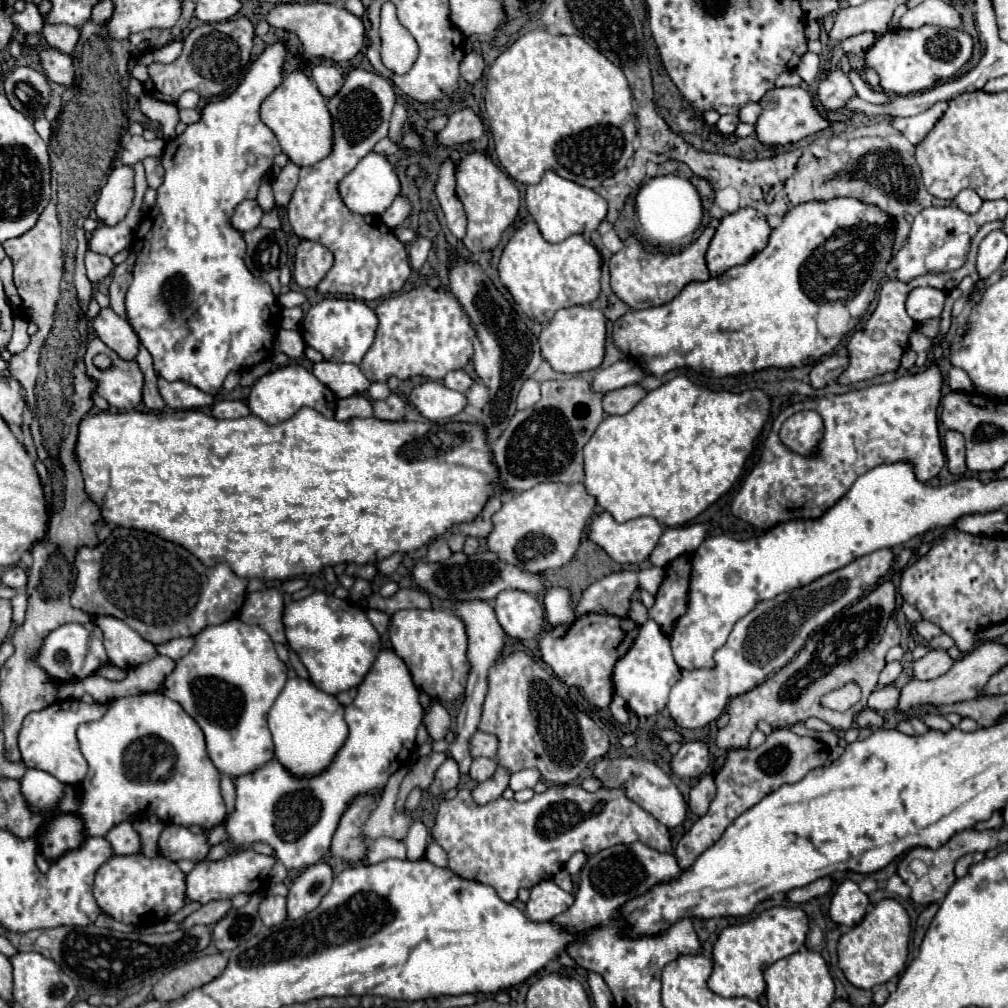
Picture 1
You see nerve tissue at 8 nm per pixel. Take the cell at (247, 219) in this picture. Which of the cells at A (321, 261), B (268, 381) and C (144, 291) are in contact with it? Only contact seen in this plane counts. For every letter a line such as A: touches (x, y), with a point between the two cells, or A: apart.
A: apart
B: apart
C: touches (233, 214)

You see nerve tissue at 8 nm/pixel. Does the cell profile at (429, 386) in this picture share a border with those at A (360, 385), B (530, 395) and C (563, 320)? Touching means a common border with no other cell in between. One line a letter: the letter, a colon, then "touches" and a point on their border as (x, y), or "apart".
A: apart
B: apart
C: apart

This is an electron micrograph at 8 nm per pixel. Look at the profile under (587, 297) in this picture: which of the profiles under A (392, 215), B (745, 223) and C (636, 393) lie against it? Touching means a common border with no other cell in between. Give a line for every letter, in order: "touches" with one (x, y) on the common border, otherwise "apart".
A: apart
B: apart
C: apart

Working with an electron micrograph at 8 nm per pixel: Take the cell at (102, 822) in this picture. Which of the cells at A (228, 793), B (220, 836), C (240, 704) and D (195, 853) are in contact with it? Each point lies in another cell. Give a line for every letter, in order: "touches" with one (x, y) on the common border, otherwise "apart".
A: touches (221, 794)
B: touches (214, 827)
C: touches (197, 725)
D: touches (179, 824)

